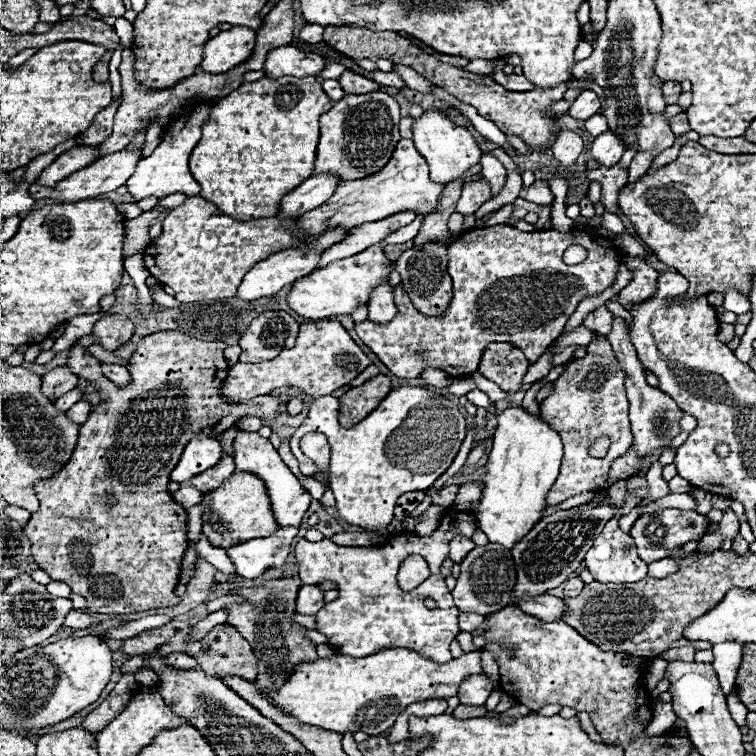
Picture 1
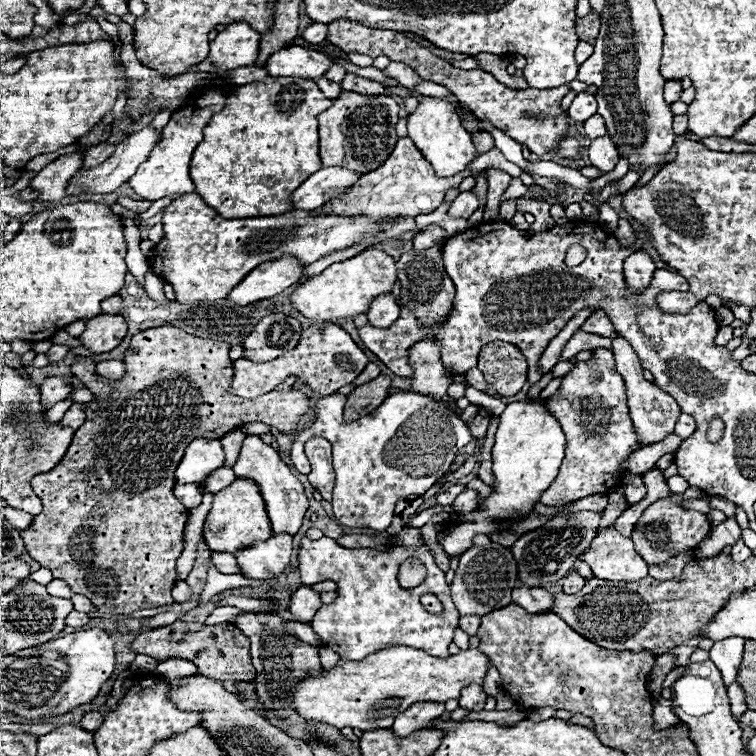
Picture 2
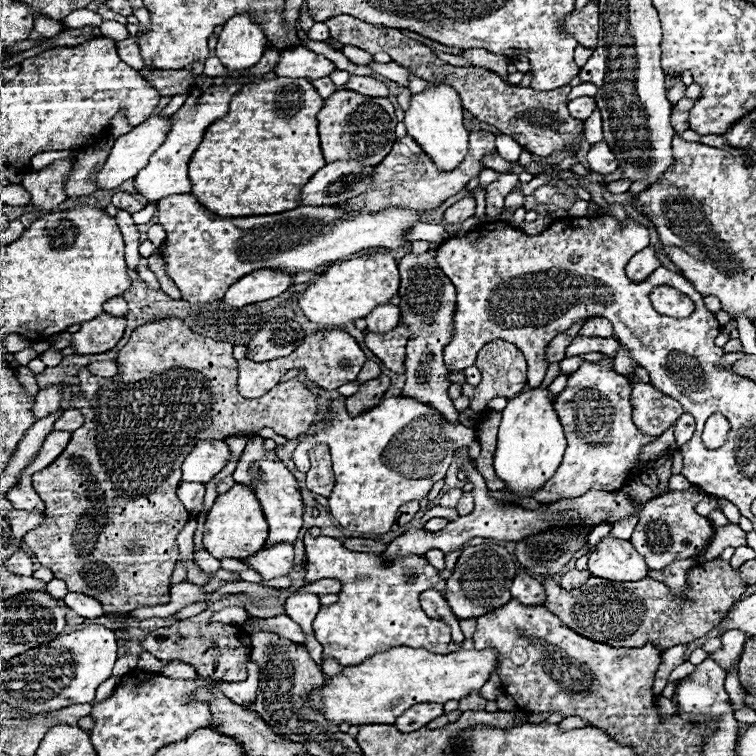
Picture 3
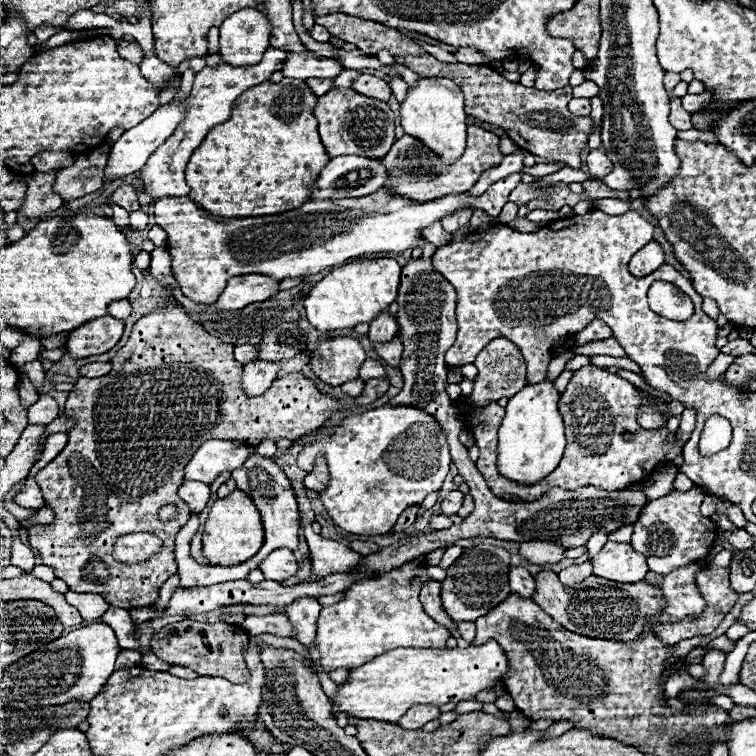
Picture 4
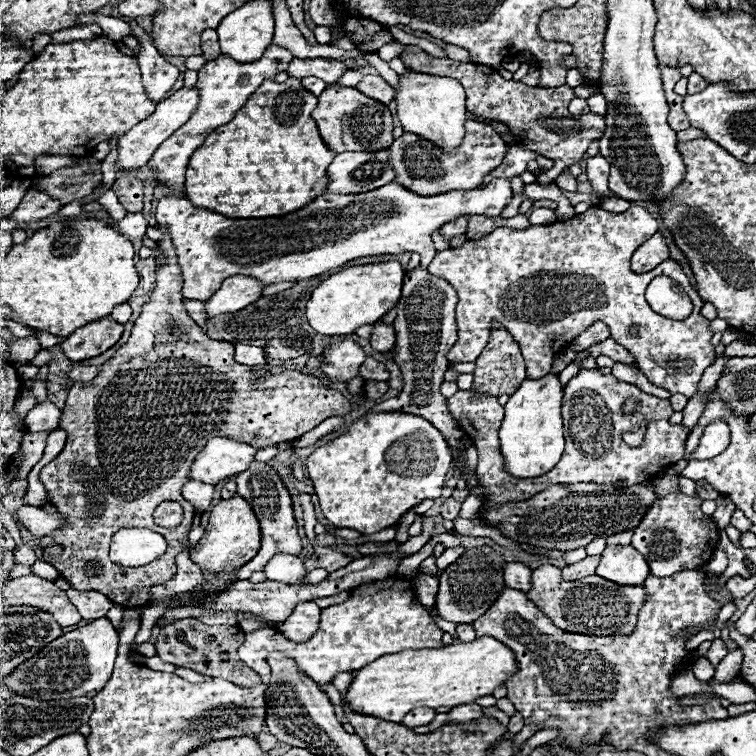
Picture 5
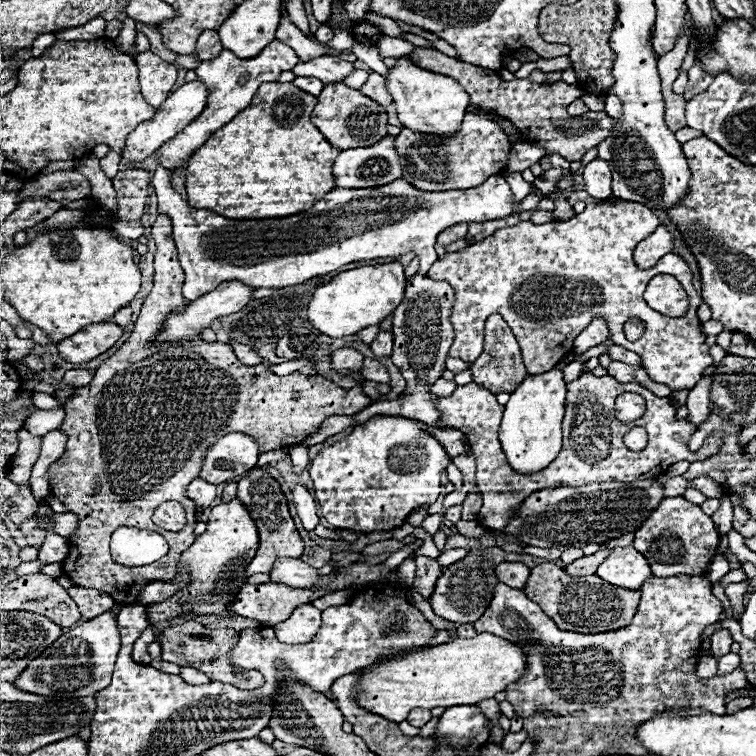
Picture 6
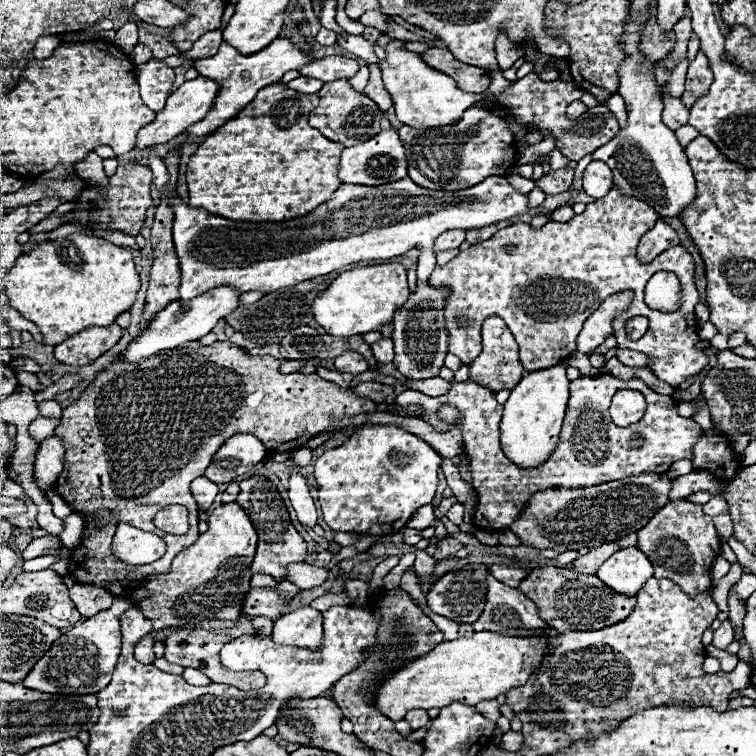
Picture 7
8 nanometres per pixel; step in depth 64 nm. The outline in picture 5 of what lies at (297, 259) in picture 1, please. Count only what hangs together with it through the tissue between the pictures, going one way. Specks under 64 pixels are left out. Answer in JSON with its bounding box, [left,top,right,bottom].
[204,276,262,316]

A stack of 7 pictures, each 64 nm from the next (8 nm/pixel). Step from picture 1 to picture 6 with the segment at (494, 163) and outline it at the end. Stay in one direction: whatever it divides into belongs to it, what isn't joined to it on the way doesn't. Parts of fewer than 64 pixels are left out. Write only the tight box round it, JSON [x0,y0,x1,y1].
[152,166,516,300]

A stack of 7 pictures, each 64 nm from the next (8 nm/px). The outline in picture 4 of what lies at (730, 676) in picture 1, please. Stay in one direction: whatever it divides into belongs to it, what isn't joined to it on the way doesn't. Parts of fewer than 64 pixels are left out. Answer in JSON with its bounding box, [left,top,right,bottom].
[726,622,750,642]

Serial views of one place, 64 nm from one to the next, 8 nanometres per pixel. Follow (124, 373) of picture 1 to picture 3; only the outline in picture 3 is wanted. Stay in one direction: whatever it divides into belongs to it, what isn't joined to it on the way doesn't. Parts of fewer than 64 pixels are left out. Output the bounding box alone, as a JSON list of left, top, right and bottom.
[86,360,116,378]

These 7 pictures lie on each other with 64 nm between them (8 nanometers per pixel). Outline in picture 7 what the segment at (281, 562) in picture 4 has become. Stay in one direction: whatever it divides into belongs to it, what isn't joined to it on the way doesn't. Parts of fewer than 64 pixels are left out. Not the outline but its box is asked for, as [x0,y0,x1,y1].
[286,562,328,590]

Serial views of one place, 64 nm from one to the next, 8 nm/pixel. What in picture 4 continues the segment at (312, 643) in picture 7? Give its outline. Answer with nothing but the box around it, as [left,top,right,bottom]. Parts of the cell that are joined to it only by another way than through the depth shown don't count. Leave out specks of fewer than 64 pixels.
[288,598,322,646]

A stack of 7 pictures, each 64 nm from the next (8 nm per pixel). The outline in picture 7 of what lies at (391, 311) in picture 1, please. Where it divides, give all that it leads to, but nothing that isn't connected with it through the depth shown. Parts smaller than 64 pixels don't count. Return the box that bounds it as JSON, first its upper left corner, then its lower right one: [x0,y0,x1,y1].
[372,338,394,364]

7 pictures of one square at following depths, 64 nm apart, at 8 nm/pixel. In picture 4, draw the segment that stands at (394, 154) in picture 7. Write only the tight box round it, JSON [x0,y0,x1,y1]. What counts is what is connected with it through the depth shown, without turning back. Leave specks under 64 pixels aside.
[310,156,388,200]

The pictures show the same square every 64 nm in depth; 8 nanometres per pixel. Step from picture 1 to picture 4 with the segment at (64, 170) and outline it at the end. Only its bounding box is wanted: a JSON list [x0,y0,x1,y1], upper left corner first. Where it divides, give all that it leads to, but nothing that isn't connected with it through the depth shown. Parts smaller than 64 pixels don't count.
[18,172,64,218]

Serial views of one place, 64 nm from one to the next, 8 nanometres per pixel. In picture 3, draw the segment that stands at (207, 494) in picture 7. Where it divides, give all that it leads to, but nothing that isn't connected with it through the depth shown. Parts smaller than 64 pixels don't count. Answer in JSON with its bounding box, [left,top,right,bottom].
[178,482,206,516]

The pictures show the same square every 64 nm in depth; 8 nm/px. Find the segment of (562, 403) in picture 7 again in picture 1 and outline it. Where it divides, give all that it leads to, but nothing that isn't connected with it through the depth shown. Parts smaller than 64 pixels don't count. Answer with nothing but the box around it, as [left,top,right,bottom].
[455,406,562,548]

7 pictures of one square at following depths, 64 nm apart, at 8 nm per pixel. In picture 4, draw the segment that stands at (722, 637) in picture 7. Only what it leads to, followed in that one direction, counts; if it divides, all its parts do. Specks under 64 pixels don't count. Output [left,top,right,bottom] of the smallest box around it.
[702,650,726,684]

